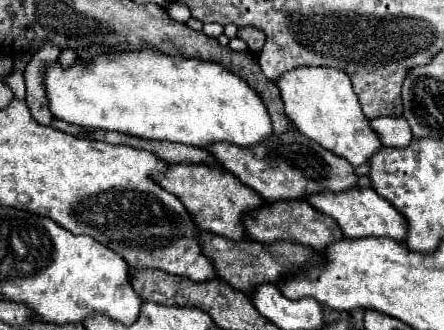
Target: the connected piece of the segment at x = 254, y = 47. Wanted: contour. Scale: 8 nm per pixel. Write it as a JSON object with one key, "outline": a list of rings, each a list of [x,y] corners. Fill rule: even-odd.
{"outline":[[[241,27],[239,33],[237,33],[237,37],[243,39],[243,41],[247,41],[249,49],[253,53],[259,53],[263,49],[263,45],[265,45],[265,33],[261,29],[257,29],[257,27]]]}

